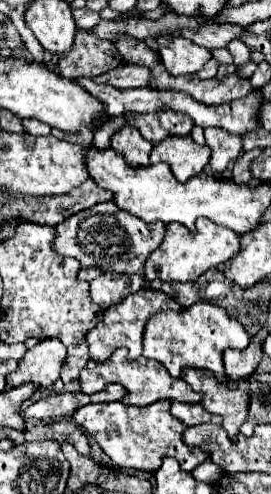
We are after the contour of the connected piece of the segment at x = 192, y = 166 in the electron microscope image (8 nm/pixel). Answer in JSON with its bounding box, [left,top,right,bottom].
[150,136,210,182]

